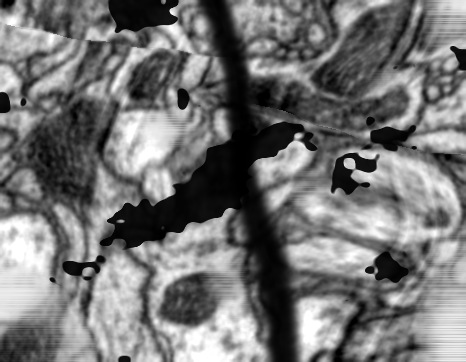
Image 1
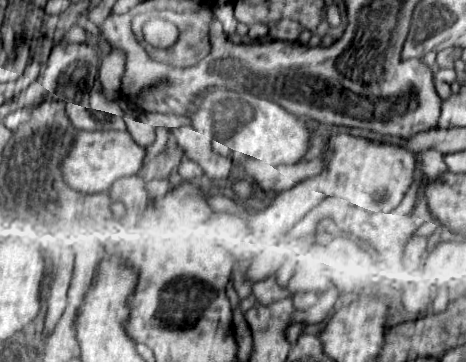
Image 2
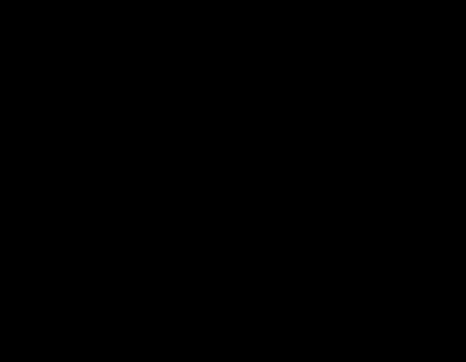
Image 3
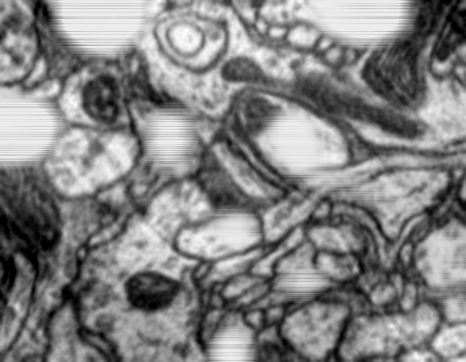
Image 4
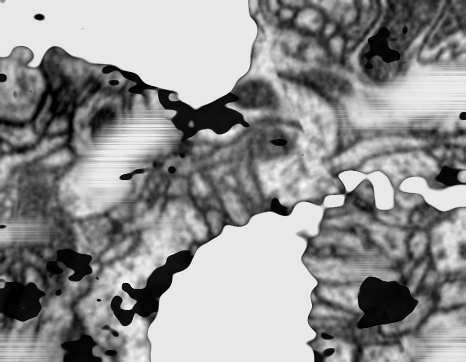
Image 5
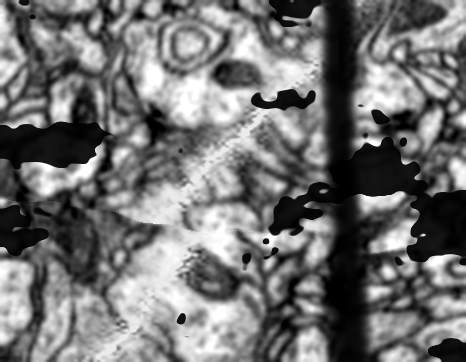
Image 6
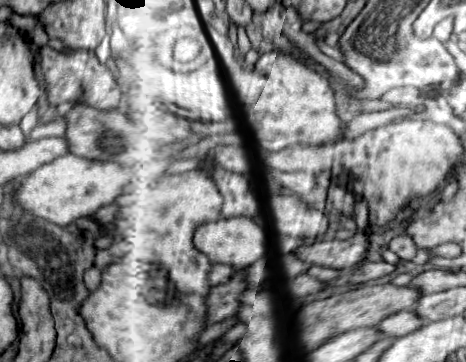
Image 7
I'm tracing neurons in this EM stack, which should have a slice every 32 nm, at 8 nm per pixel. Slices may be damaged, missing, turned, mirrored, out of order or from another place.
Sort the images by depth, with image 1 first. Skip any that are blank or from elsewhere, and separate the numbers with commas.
1, 2, 4, 5, 6, 7

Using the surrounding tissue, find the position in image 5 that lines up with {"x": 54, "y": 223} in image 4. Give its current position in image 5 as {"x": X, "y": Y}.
{"x": 68, "y": 238}

